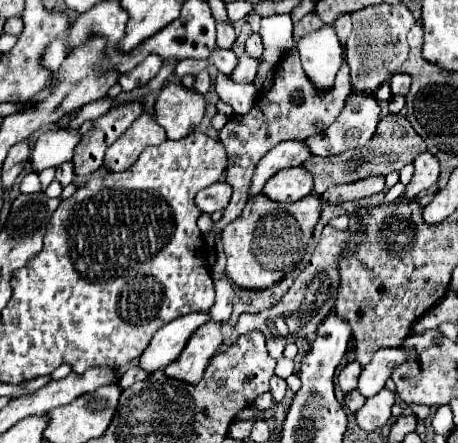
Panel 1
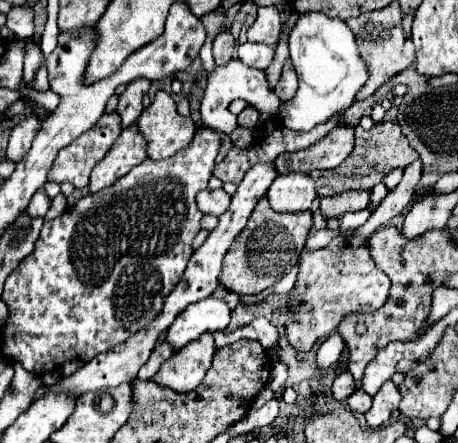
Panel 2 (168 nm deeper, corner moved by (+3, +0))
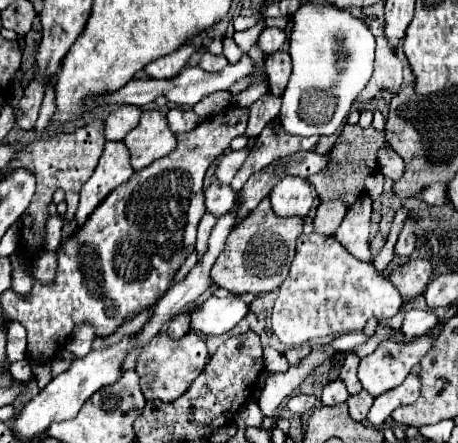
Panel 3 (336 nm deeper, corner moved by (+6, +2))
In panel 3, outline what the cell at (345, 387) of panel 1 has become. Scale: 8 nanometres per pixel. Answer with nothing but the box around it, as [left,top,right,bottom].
[320,380,350,406]

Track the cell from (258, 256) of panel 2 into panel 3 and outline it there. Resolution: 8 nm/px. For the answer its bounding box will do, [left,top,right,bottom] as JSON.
[210,198,302,294]

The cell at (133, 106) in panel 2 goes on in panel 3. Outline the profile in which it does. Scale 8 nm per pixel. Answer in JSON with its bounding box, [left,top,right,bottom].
[104,106,140,142]

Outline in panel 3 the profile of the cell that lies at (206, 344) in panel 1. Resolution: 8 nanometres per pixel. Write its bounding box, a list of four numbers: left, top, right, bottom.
[136,332,208,402]

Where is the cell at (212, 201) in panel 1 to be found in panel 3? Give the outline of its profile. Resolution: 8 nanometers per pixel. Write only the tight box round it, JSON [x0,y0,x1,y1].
[206,180,236,216]

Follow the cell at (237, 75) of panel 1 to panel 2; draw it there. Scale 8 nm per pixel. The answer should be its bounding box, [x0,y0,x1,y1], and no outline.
[239,42,273,70]

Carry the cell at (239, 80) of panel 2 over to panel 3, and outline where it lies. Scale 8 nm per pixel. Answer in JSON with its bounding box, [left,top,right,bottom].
[233,18,266,52]

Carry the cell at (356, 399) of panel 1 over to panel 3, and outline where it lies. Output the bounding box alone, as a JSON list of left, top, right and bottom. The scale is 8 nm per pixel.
[346,390,374,422]

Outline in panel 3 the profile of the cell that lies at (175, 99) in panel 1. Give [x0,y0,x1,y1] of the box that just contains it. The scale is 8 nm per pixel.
[124,110,176,170]

